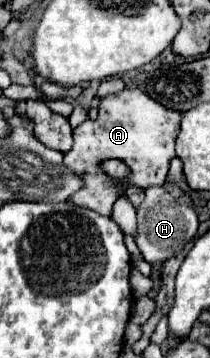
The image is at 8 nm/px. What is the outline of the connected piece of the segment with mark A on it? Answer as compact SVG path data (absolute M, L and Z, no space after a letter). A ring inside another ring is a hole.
M127 87L119 93L107 95L101 101L99 117L95 121L87 119L77 129L73 129L75 145L69 153L65 153L65 165L85 181L85 187L77 191L71 201L79 207L93 209L99 215L111 213L113 203L123 191L107 177L107 173L103 173L101 163L107 159L121 159L129 165L131 177L123 181L125 185L137 185L141 189L163 185L169 171L169 161L175 157L175 139L181 117L183 115L179 111L163 107L139 87Z

